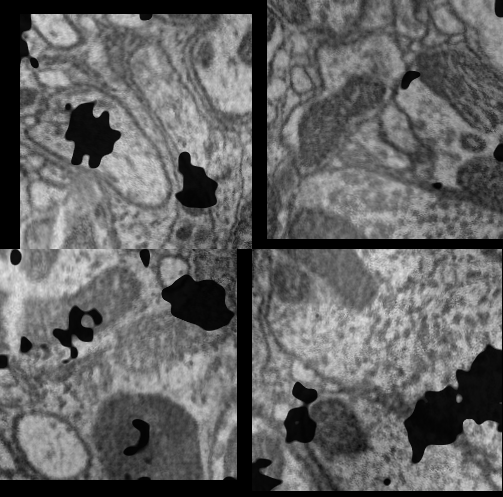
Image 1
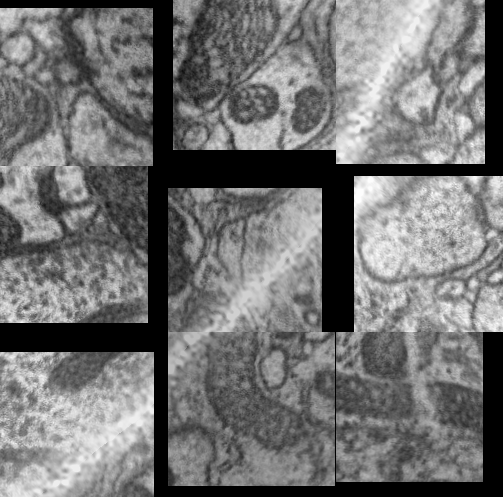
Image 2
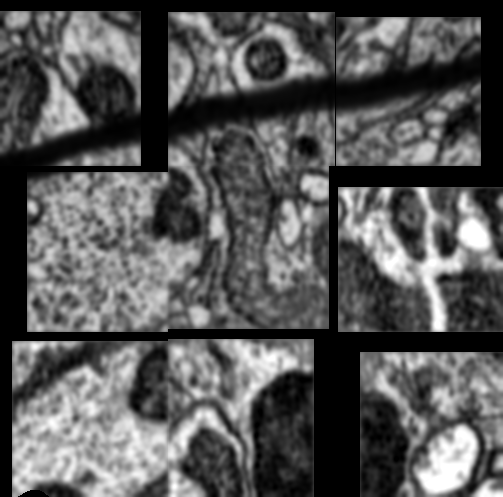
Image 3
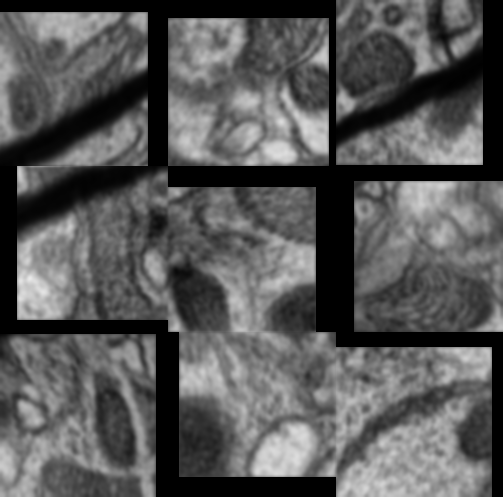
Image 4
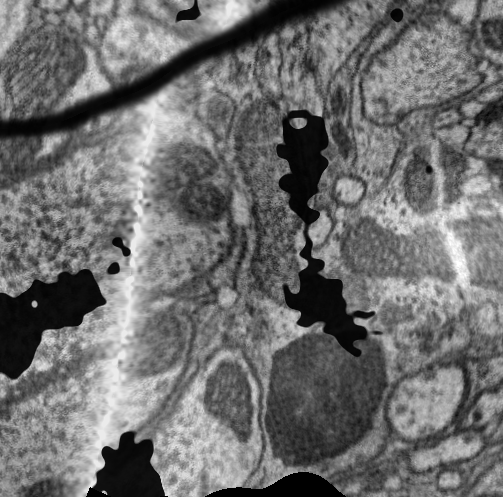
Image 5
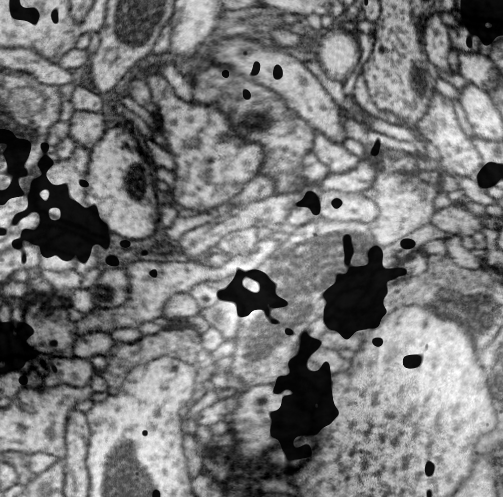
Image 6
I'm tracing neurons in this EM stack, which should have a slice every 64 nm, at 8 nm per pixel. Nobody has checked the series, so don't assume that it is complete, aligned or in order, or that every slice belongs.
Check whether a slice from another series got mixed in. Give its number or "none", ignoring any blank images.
6

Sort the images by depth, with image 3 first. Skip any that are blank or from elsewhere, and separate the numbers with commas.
3, 5, 1, 4, 2

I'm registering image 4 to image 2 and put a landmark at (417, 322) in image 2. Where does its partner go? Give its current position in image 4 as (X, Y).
(93, 381)

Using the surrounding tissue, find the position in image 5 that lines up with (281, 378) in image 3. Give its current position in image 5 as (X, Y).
(299, 335)

